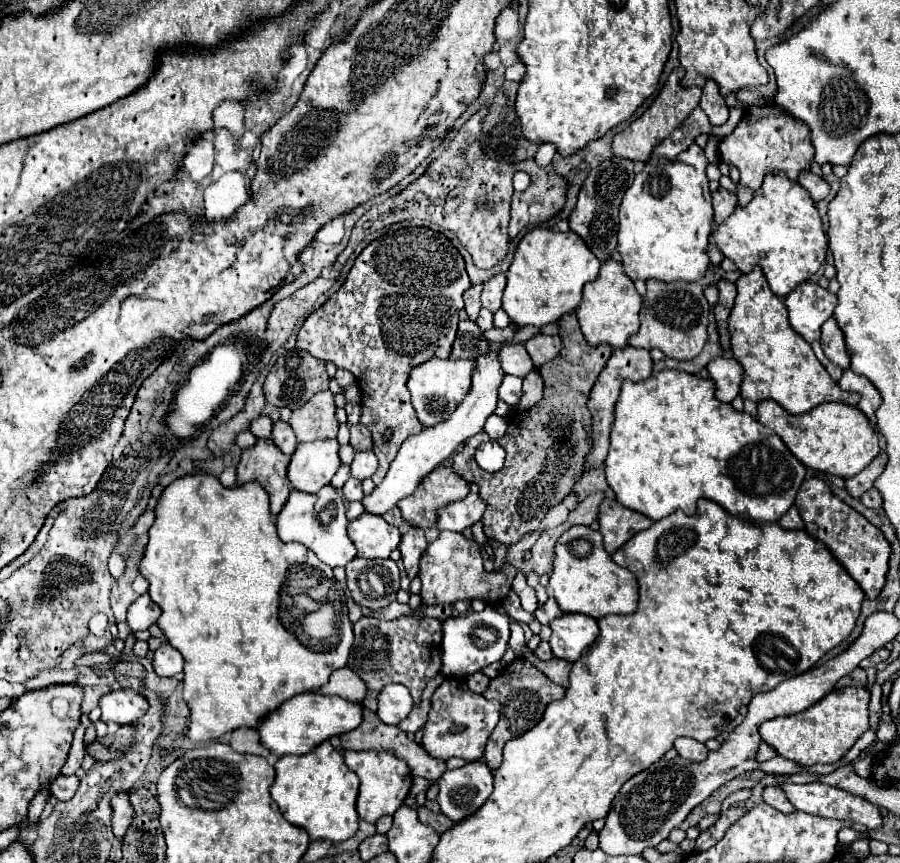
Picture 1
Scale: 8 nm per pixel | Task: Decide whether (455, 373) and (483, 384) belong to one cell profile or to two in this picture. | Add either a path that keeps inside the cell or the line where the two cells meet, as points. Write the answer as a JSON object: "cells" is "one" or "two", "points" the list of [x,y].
{"cells":"two","points":[[436,424],[449,420],[454,410],[466,399],[466,396],[469,396],[473,384],[473,375],[477,371],[475,362]]}

